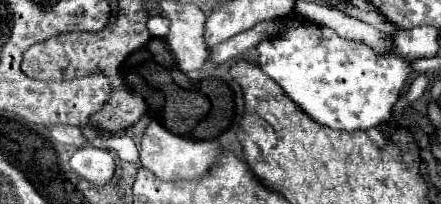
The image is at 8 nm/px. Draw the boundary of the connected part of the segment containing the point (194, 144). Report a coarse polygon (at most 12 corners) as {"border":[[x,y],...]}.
{"border":[[152,119],[140,163],[158,179],[198,179],[218,141],[190,141]]}

